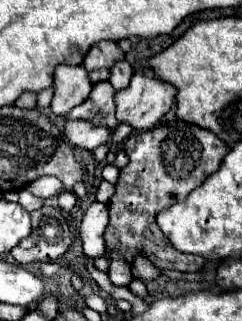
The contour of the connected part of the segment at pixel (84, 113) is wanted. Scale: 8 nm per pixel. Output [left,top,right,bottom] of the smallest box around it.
[66,82,120,130]

